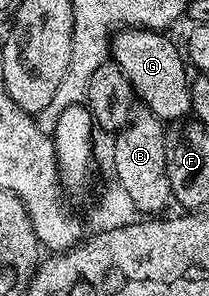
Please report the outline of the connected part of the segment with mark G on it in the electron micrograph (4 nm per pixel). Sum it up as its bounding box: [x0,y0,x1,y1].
[111,27,191,122]

